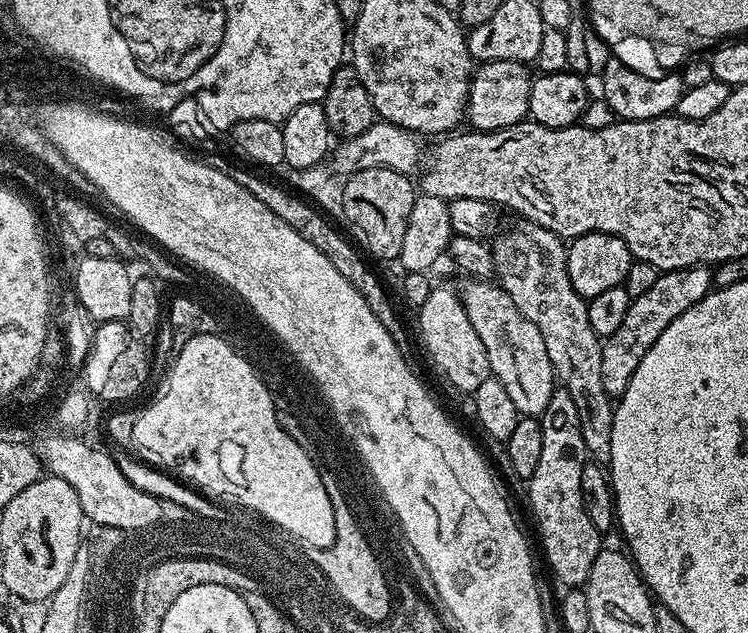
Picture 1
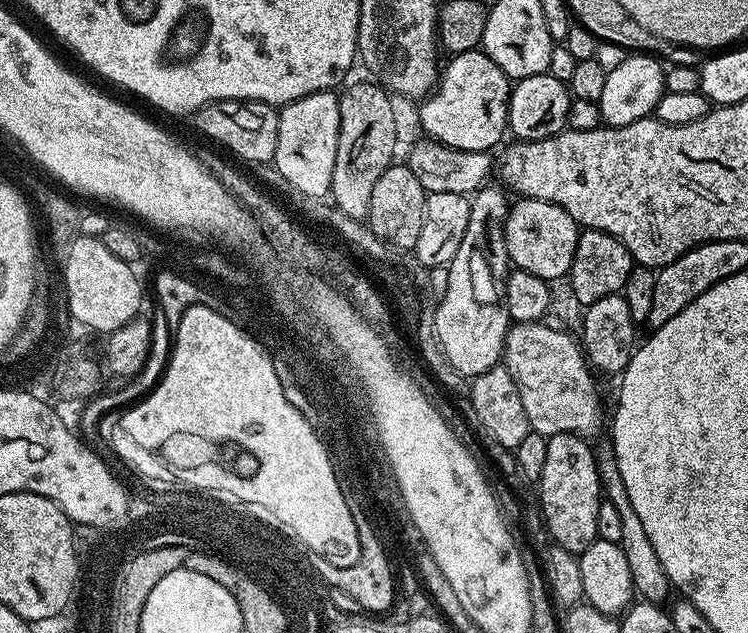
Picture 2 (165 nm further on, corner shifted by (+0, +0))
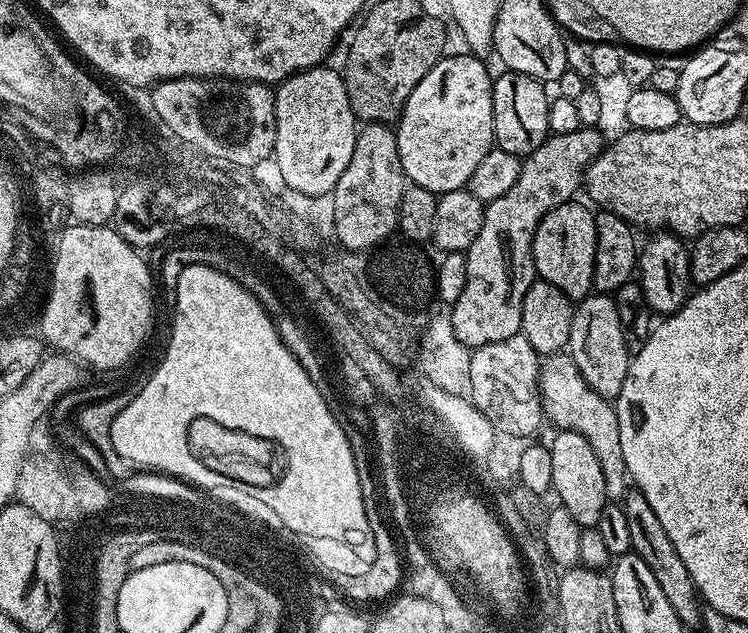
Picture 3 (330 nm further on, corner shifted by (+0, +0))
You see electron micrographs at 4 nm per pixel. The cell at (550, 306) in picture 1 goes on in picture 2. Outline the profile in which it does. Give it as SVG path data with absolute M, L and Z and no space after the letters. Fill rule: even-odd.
M604 442L601 448L595 449L596 469L600 475L600 486L607 503L617 507L618 514L621 515L622 538L620 539L620 548L626 555L626 562L629 563L630 574L632 578L633 591L649 604L663 605L669 599L668 594L672 592L669 579L662 570L662 564L658 556L654 553L654 546L650 545L650 538L643 529L642 522L639 521L638 514L630 505L629 494L626 492L626 482L622 482L622 474L618 470L616 454L612 450L611 443ZM641 595L641 596L640 596ZM668 596L668 597L667 597ZM664 599L666 599L664 601Z

